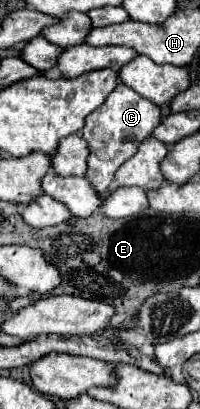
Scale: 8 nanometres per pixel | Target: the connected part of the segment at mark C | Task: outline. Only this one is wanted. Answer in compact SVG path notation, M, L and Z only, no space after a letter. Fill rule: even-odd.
M118 84L112 94L108 94L106 102L102 104L102 110L90 114L86 118L86 126L82 128L82 136L86 142L90 142L90 158L88 158L88 174L92 186L98 188L100 194L106 194L116 170L136 154L140 142L152 136L152 130L162 122L162 112L160 106L154 102L138 96L132 88Z

